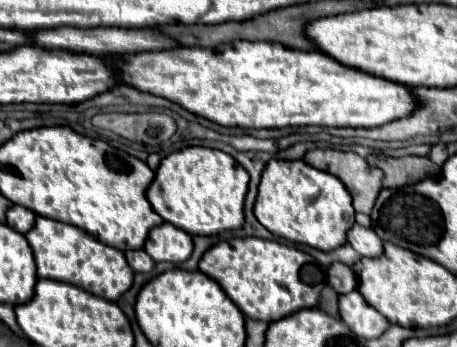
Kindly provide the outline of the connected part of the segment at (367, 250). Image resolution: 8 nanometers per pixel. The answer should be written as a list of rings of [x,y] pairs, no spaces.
[[[354,224],[348,230],[348,244],[360,254],[360,256],[380,256],[382,254],[382,240],[372,232],[372,228],[364,228],[360,224]]]

